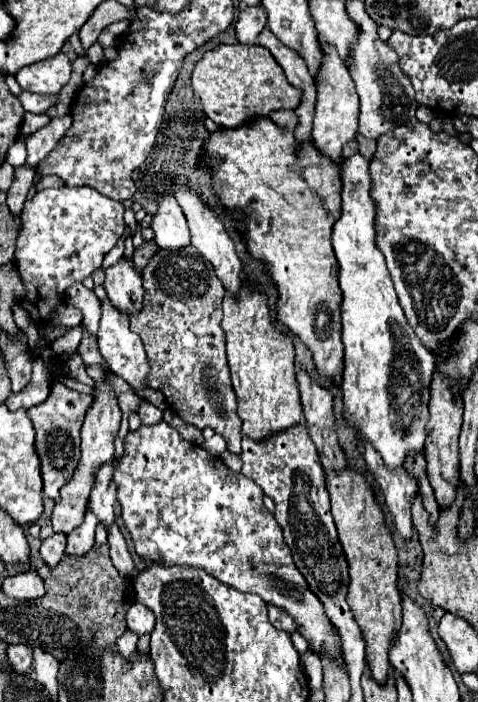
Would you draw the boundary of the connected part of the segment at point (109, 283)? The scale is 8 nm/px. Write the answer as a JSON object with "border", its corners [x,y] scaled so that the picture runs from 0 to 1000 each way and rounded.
{"border":[[[255,368],[247,376],[222,385],[218,413],[226,419],[230,433],[247,444],[259,444],[268,450],[293,444],[301,410],[297,410],[297,396],[285,390],[280,376],[272,370]]]}

